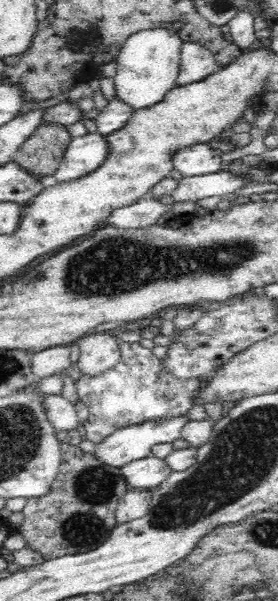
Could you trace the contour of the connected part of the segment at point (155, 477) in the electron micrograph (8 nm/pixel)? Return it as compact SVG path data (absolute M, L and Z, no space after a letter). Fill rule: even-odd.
M149 455L143 459L128 463L122 469L131 488L154 488L171 475L172 469L165 459Z

